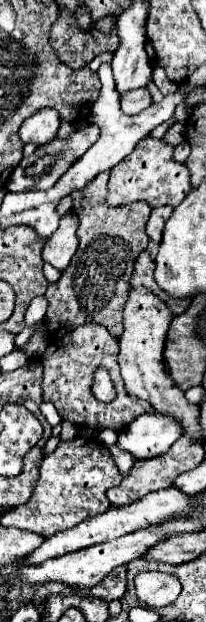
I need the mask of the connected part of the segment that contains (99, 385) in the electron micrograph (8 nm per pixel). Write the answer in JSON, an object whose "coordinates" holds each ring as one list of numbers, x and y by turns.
{"coordinates":[[97,369,95,377,93,377,93,393,97,395,99,401,107,403,113,401,113,397,117,395,113,389,113,383,109,379,109,373,105,373,105,369]]}

